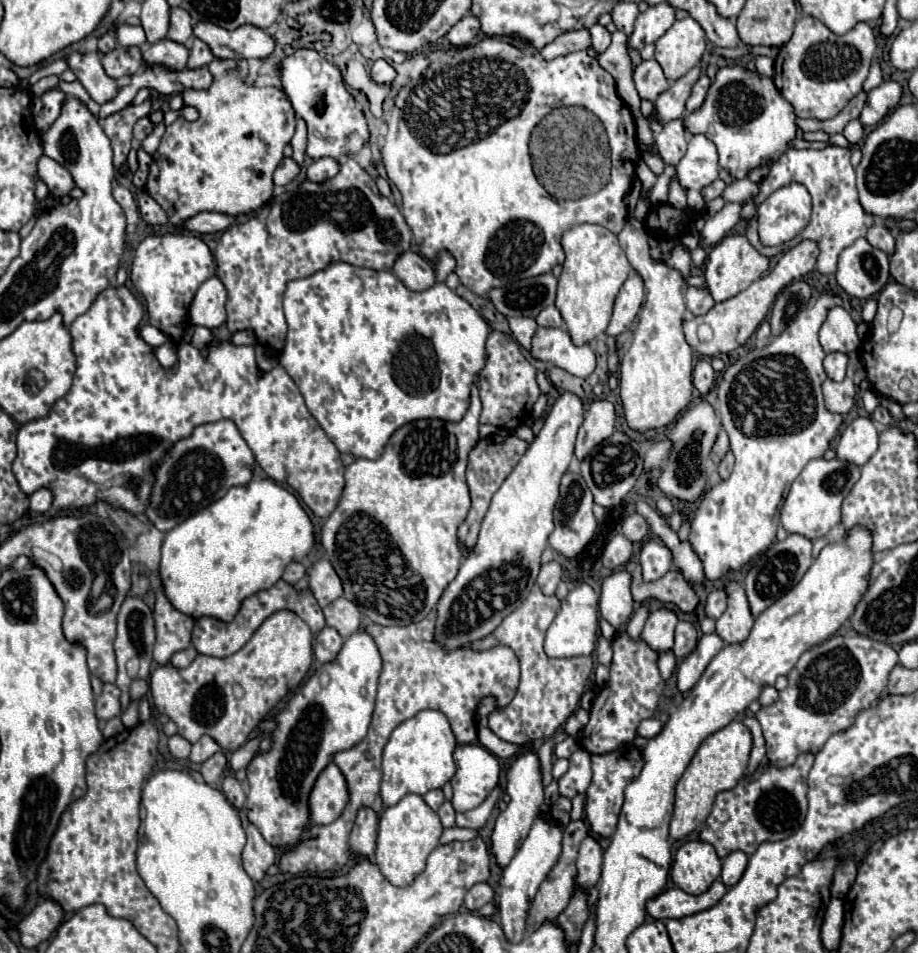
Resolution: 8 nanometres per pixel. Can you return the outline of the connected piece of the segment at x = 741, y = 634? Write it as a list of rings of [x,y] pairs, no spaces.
[[[731,582],[725,590],[729,594],[729,606],[717,620],[717,634],[725,644],[741,644],[747,640],[755,620],[749,610],[745,590],[735,582]]]

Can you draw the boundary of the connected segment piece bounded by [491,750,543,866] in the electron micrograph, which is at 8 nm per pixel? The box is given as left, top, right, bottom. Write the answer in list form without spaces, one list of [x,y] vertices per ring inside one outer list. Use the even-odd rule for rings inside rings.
[[[535,750],[519,752],[517,758],[513,760],[513,764],[507,772],[507,794],[511,798],[509,806],[505,812],[499,814],[493,836],[491,836],[491,840],[493,840],[491,850],[497,858],[497,864],[501,864],[501,866],[509,864],[509,860],[513,858],[513,852],[517,852],[517,848],[521,846],[521,840],[525,840],[525,836],[529,834],[529,828],[533,826],[533,822],[539,814],[539,806],[543,804],[543,772],[541,772],[541,760]]]

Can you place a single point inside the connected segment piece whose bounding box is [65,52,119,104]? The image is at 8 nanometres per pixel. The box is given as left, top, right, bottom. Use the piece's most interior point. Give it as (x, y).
(87, 67)

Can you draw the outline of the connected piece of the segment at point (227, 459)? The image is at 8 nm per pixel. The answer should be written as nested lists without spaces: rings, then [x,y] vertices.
[[[219,420],[195,428],[189,440],[179,440],[157,468],[151,504],[145,516],[161,530],[169,532],[181,520],[201,512],[233,486],[245,486],[253,478],[255,458],[231,420]]]

